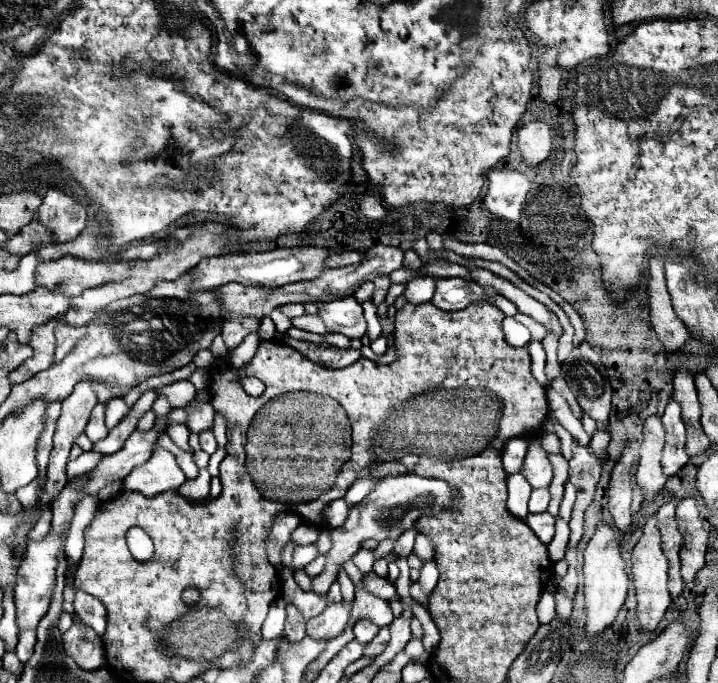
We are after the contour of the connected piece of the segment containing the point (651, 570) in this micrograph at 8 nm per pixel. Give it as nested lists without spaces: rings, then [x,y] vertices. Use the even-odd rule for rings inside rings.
[[[649,517],[643,529],[643,535],[639,543],[633,549],[631,555],[631,573],[633,573],[633,585],[637,595],[637,629],[641,631],[655,631],[661,623],[667,607],[671,605],[671,597],[667,591],[667,559],[661,551],[661,535],[657,529],[657,517]]]

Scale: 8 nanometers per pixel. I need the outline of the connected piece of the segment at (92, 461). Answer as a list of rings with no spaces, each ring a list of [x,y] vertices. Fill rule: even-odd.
[[[83,453],[81,457],[77,457],[75,461],[67,463],[67,475],[75,477],[75,475],[83,475],[89,473],[91,469],[97,467],[97,463],[103,459],[103,453]]]

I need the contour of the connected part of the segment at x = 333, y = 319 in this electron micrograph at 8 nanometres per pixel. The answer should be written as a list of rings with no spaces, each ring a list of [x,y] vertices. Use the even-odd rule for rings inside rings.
[[[337,295],[333,301],[317,303],[319,317],[329,333],[343,333],[349,339],[361,339],[367,331],[363,307],[355,295]]]

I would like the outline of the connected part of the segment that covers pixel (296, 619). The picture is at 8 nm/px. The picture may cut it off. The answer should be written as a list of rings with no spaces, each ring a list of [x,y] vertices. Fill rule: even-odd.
[[[287,605],[287,621],[283,637],[289,641],[301,641],[305,637],[305,619],[295,605]]]

